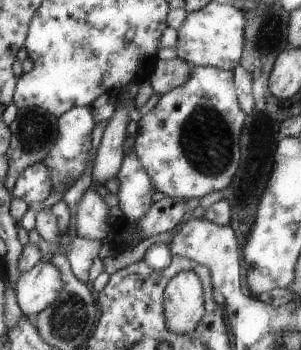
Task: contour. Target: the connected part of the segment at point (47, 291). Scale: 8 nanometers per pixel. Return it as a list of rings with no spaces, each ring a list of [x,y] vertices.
[[[38,262],[16,282],[17,302],[26,317],[46,310],[62,292],[62,274],[52,262]]]

